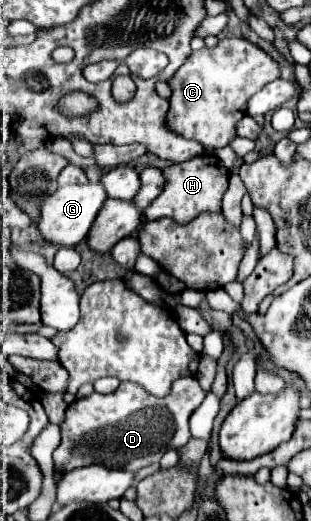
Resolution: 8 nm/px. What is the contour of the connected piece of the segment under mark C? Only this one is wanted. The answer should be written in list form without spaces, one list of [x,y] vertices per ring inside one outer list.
[[[224,38],[218,42],[216,48],[204,48],[200,52],[194,52],[186,64],[182,64],[174,78],[168,82],[172,88],[170,96],[170,110],[168,110],[168,126],[176,130],[178,134],[186,138],[198,140],[202,146],[222,148],[236,136],[236,122],[246,114],[246,104],[252,94],[262,90],[268,82],[276,80],[280,76],[278,64],[258,46],[250,44],[242,38]]]

